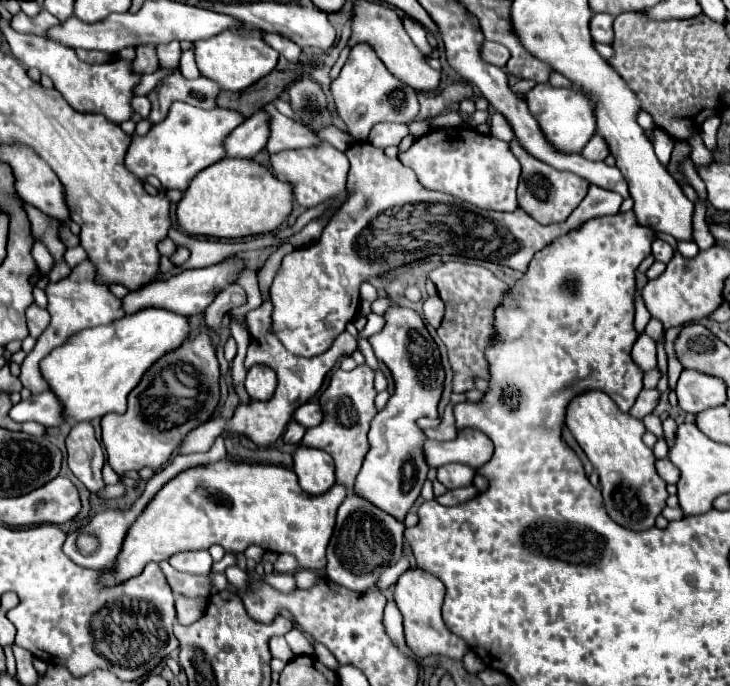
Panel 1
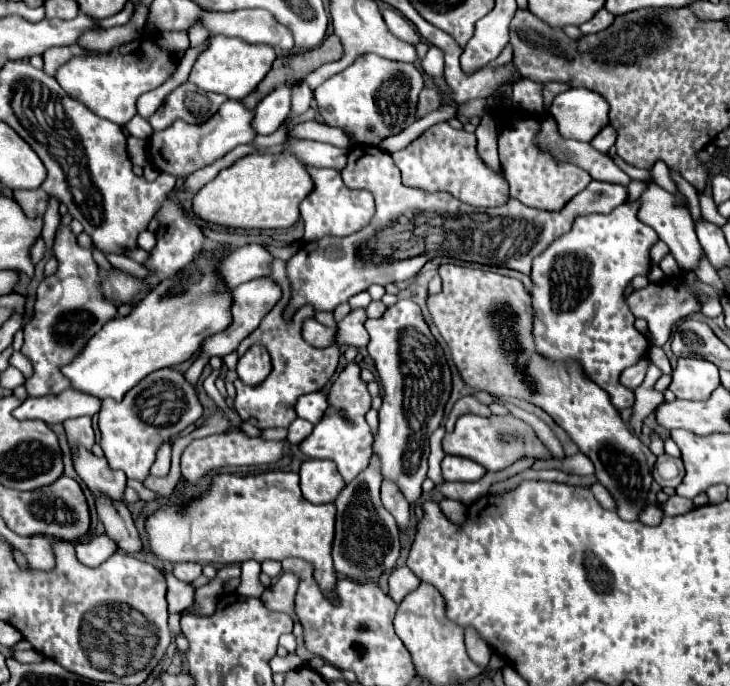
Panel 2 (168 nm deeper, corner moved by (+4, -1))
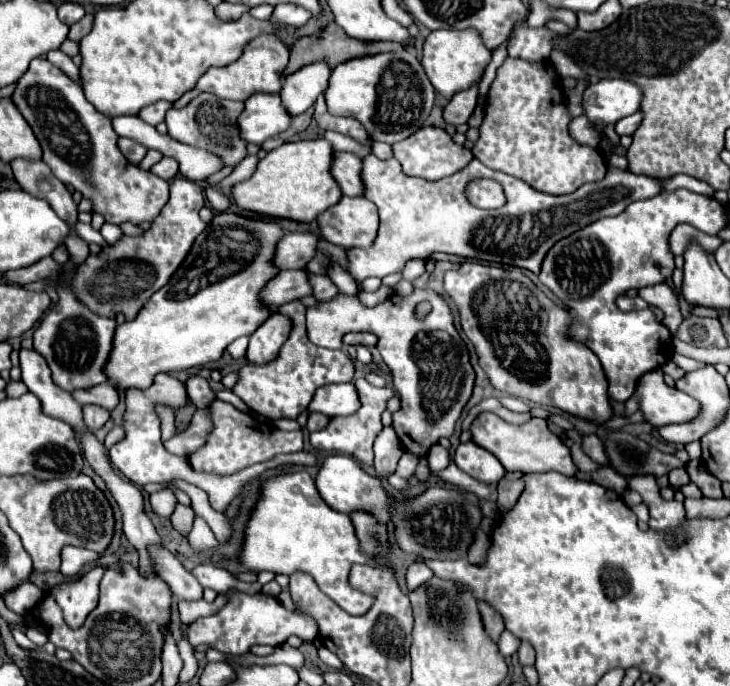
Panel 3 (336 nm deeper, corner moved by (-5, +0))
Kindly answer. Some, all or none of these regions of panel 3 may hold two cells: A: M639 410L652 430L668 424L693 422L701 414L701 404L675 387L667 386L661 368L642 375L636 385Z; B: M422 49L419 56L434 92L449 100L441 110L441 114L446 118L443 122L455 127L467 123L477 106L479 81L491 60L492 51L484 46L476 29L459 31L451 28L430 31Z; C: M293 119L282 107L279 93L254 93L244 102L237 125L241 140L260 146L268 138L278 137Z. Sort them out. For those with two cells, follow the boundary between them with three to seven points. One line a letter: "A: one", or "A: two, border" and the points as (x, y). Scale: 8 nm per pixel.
A: one
B: two, border (478, 82), (476, 81), (466, 89), (457, 91), (449, 101)
C: one

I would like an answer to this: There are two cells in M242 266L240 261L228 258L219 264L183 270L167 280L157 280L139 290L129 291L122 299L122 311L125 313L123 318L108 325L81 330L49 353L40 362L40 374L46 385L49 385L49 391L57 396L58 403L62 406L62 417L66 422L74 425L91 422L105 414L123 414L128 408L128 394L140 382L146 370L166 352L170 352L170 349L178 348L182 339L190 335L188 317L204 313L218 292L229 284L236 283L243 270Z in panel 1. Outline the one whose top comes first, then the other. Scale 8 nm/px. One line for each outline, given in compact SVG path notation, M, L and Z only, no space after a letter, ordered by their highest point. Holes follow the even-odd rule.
M228 258L219 264L207 266L207 268L183 270L167 280L151 282L139 290L126 293L122 299L122 311L125 315L132 315L147 308L159 308L174 312L181 317L204 313L218 292L221 292L229 284L236 283L238 275L243 270L242 266L240 261Z
M147 308L144 311L125 315L108 325L81 330L70 336L65 344L55 348L40 362L40 374L49 385L49 391L57 396L62 406L62 417L70 425L91 422L105 414L123 414L128 408L128 394L135 388L146 370L170 349L178 348L182 339L190 335L188 317L159 308Z

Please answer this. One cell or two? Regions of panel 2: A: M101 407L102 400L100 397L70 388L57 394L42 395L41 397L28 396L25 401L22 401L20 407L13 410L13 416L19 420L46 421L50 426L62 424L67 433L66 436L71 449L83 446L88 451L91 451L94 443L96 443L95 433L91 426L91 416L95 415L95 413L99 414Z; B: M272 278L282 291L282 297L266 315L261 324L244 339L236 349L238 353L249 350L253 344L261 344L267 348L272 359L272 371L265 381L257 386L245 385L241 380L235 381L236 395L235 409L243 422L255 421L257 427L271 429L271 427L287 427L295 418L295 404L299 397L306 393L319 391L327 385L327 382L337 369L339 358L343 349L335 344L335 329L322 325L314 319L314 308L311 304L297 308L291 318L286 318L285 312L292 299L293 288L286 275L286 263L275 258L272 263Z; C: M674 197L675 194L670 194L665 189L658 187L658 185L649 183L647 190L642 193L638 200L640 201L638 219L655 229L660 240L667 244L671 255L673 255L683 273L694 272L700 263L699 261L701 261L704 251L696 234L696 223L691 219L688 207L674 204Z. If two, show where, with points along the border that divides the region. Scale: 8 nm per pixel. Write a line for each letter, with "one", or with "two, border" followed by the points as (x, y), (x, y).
A: two, border (90, 416), (70, 417), (61, 423)
B: two, border (313, 318), (308, 317), (301, 323), (302, 338), (316, 347), (326, 347), (334, 343)
C: one

